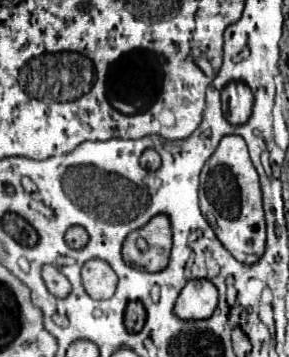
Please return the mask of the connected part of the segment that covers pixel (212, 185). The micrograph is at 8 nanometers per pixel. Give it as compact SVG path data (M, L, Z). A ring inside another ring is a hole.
M237 135L223 137L217 151L205 163L201 171L199 203L203 217L213 227L217 239L239 263L257 263L257 259L263 257L265 217L263 217L259 175L249 159L247 145L241 137Z

